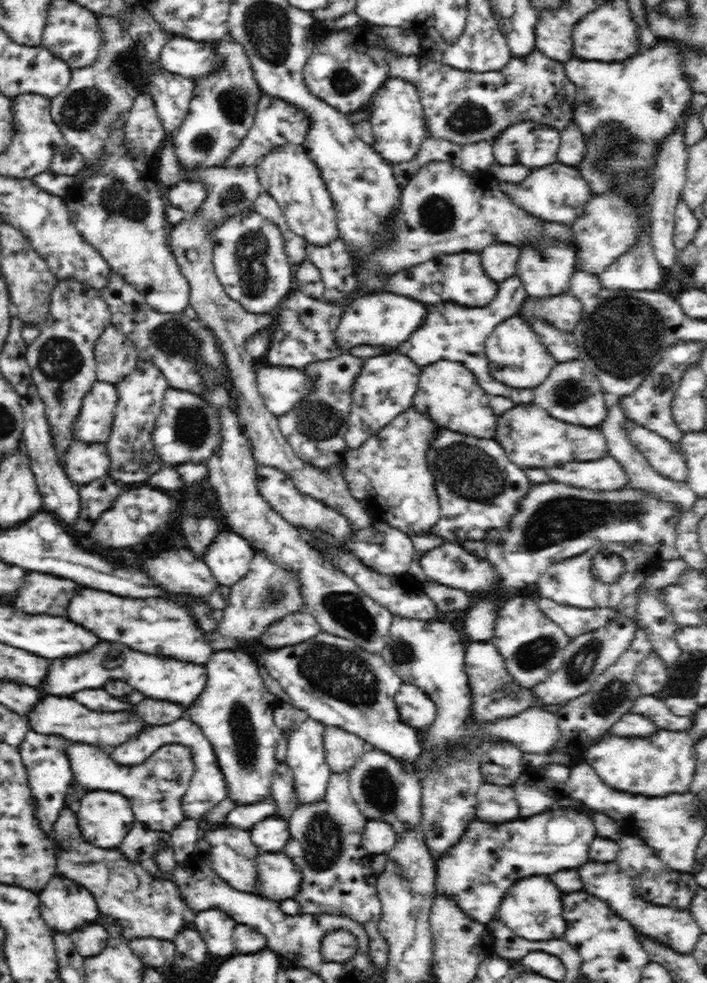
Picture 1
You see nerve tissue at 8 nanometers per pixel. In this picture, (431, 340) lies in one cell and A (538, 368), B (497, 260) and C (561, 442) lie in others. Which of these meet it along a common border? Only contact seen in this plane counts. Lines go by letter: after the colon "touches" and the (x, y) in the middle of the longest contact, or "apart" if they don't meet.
A: touches (487, 360)
B: touches (506, 278)
C: touches (525, 403)

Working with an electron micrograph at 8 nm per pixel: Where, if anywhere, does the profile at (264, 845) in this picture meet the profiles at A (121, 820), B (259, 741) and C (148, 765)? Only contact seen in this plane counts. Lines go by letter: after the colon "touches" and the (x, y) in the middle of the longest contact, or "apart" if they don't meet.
A: apart
B: apart
C: apart

